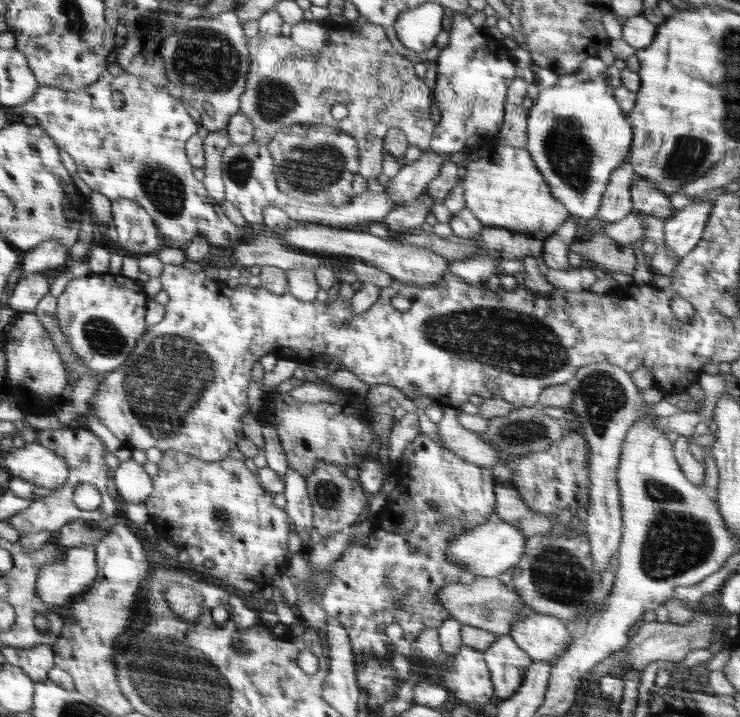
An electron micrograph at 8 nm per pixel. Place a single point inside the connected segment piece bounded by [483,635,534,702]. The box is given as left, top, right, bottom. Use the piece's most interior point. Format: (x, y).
(507, 663)

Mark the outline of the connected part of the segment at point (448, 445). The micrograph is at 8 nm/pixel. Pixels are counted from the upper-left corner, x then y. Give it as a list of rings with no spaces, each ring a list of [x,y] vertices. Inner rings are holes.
[[[446,406],[443,418],[436,424],[444,443],[442,448],[478,466],[490,468],[504,462],[505,456],[498,449],[480,439],[477,432],[468,430],[458,423],[456,416],[460,411],[460,408]]]

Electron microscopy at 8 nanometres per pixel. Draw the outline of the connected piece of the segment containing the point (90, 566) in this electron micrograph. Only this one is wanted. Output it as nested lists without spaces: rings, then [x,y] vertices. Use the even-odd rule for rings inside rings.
[[[84,544],[78,548],[70,548],[64,561],[46,561],[38,575],[36,575],[36,596],[44,602],[48,610],[64,608],[81,592],[86,585],[91,585],[98,577],[98,566],[96,566],[95,546]]]

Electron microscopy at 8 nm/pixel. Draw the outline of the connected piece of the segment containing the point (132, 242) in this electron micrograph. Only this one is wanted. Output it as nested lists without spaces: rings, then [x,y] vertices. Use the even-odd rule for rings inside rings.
[[[128,199],[111,202],[113,223],[118,231],[118,243],[128,255],[139,256],[157,252],[161,245],[158,230],[151,216],[136,202]]]

